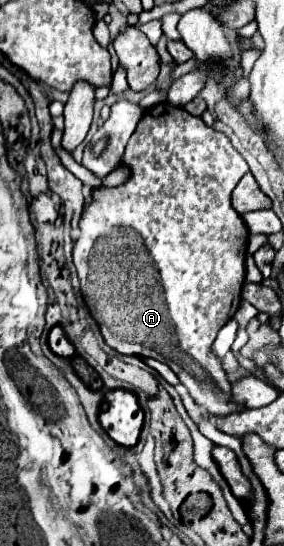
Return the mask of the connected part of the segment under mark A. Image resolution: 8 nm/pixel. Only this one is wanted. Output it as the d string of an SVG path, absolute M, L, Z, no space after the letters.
M158 103L150 109L144 111L144 117L140 119L140 125L136 127L134 135L130 137L126 151L122 155L120 161L122 167L128 167L130 177L118 185L118 187L102 187L102 189L94 189L90 195L88 205L82 211L80 217L80 235L74 241L72 247L72 259L76 265L76 273L80 279L80 293L90 309L90 315L96 319L98 327L102 325L102 337L106 341L108 347L112 347L114 351L122 353L122 355L136 355L142 359L156 359L156 361L164 361L180 379L180 383L188 389L190 397L202 405L210 415L230 415L236 411L244 411L242 405L230 403L230 381L226 379L226 373L220 365L220 359L212 353L212 341L216 339L218 331L234 317L238 305L240 305L240 291L242 291L242 283L244 283L244 257L246 257L246 243L248 243L248 229L242 221L242 217L234 211L234 207L230 205L230 195L234 191L234 187L238 185L238 181L250 171L248 163L242 159L242 155L232 147L230 139L220 133L214 131L212 127L208 127L200 117L190 115L188 111L184 111L182 107L176 105L168 105Z

